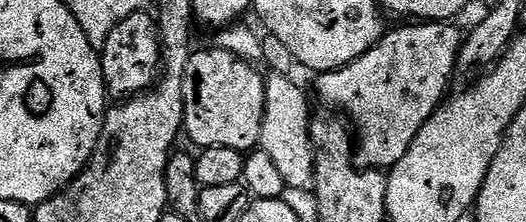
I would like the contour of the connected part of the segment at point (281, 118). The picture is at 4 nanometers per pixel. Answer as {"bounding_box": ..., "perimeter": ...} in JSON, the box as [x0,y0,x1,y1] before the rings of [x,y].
{"bounding_box":[260,74,315,190],"perimeter":[[[273,74],[265,83],[265,115],[261,129],[260,149],[271,156],[271,161],[279,167],[288,188],[313,190],[315,180],[315,156],[309,135],[311,109],[305,94],[293,83],[292,77]]]}

